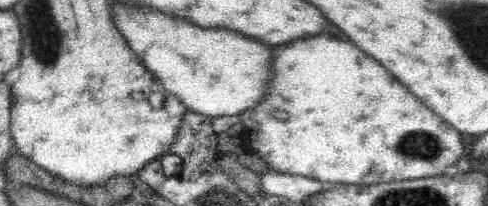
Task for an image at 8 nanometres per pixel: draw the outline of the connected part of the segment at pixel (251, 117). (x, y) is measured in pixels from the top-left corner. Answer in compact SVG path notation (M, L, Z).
M311 36L311 38L303 38L303 40L295 40L285 44L283 48L273 52L273 62L271 62L271 76L269 79L269 92L267 96L260 100L251 110L243 112L239 115L241 124L245 126L245 136L243 136L243 144L249 142L253 153L259 154L268 164L268 170L279 174L291 174L295 176L304 176L318 180L326 186L335 184L379 184L379 182L393 182L393 180L415 180L415 178L431 178L443 175L443 170L447 166L457 164L461 154L463 154L463 142L461 142L461 133L453 130L452 126L447 126L447 122L443 124L443 120L433 114L429 108L425 108L419 100L415 100L415 96L403 88L403 84L397 82L397 78L393 74L389 74L375 58L363 54L363 50L359 50L355 44L351 42L341 42L337 38L329 38L329 36Z

